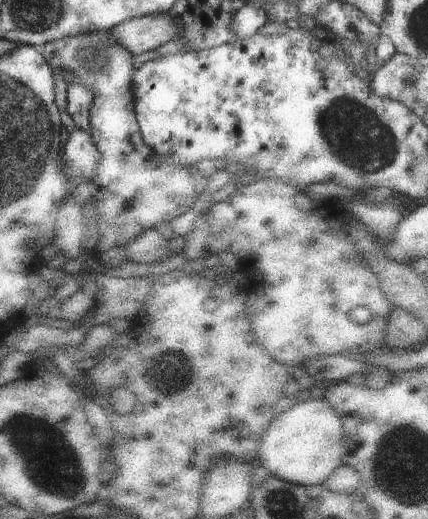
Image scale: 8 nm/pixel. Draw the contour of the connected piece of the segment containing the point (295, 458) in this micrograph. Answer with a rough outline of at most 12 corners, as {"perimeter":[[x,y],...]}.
{"perimeter":[[324,398],[281,407],[261,434],[271,476],[320,485],[346,455]]}

